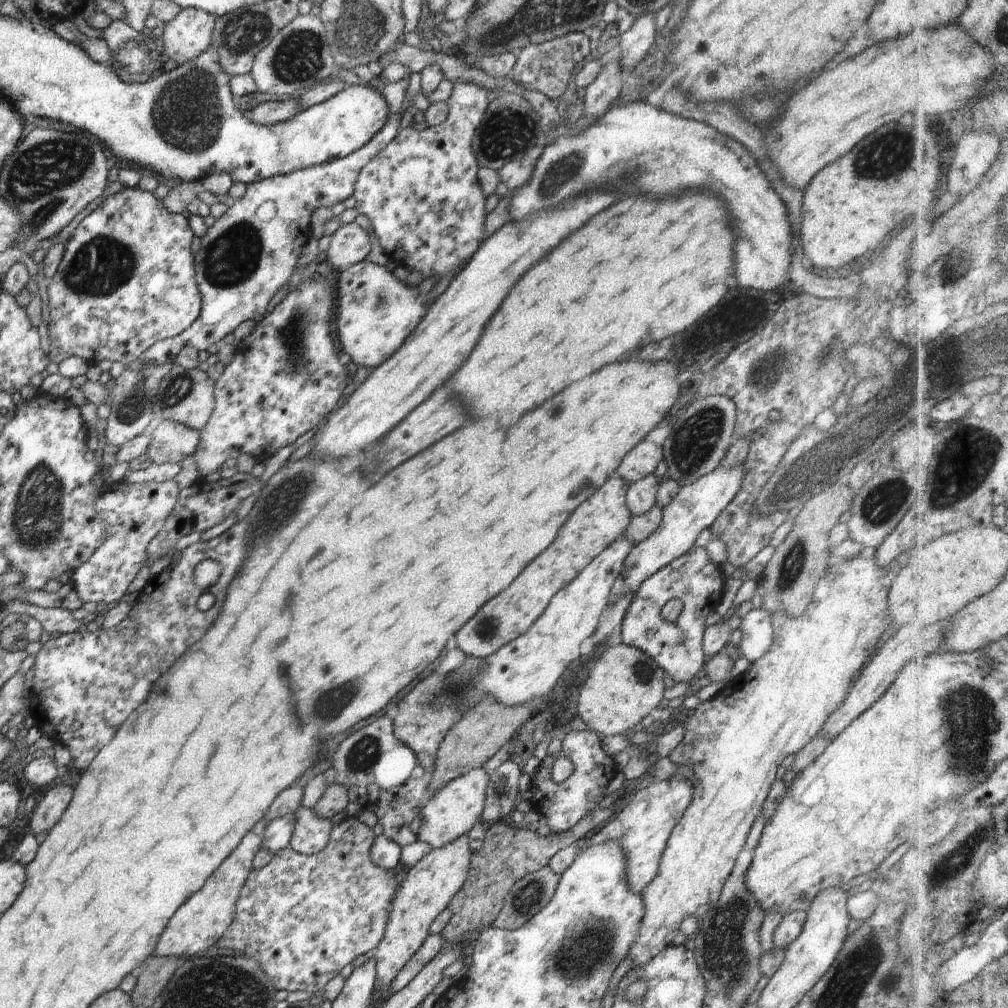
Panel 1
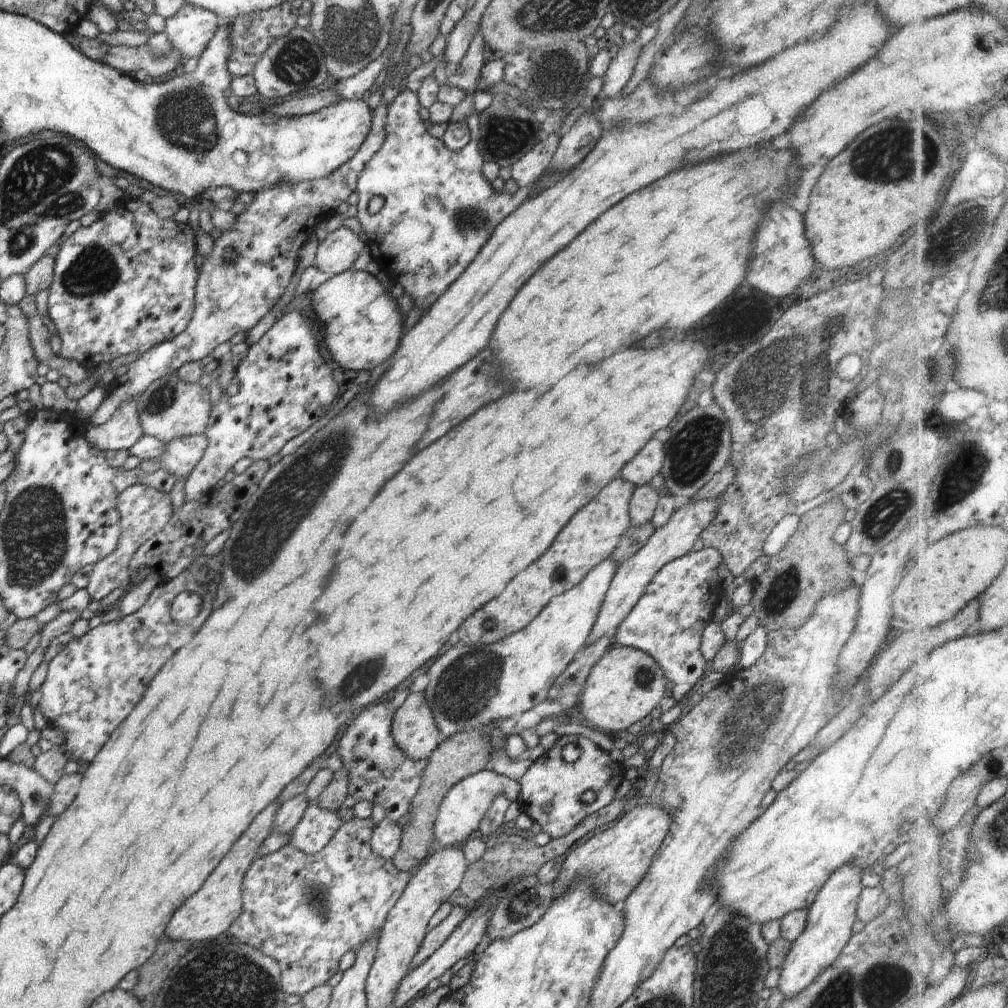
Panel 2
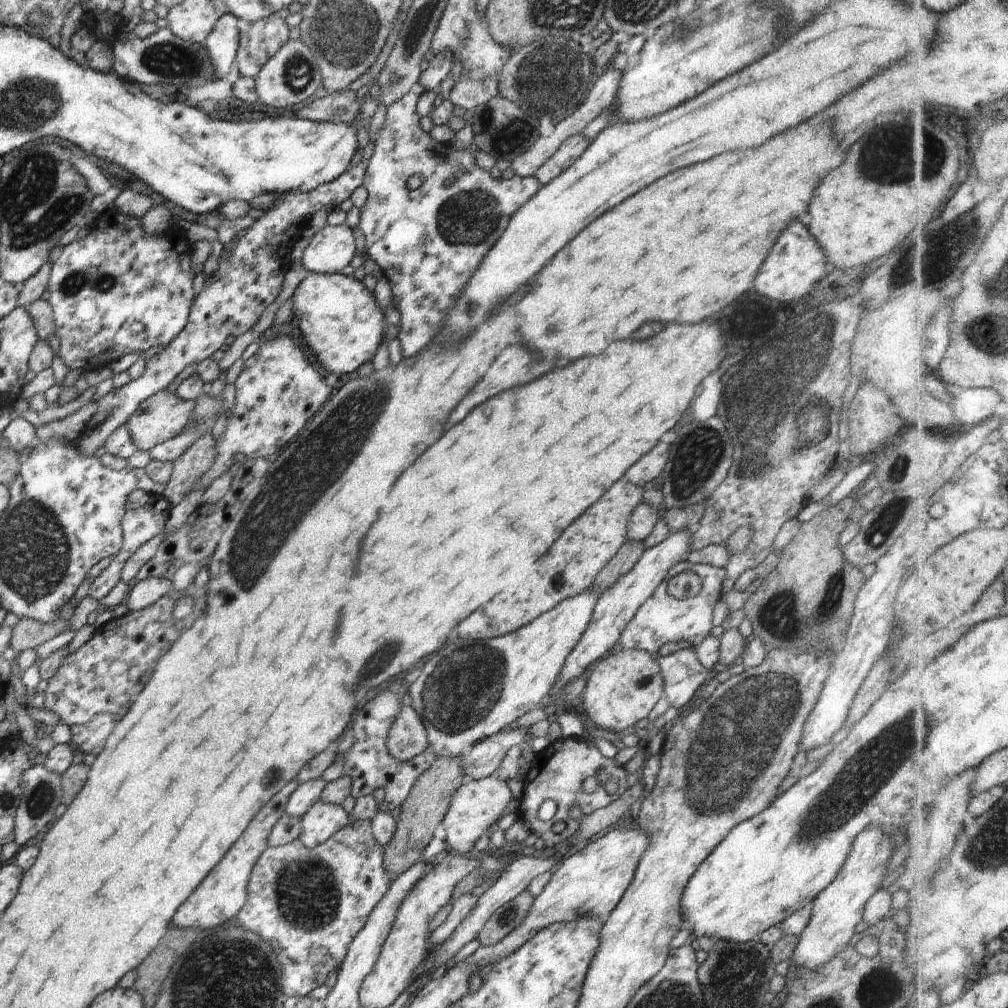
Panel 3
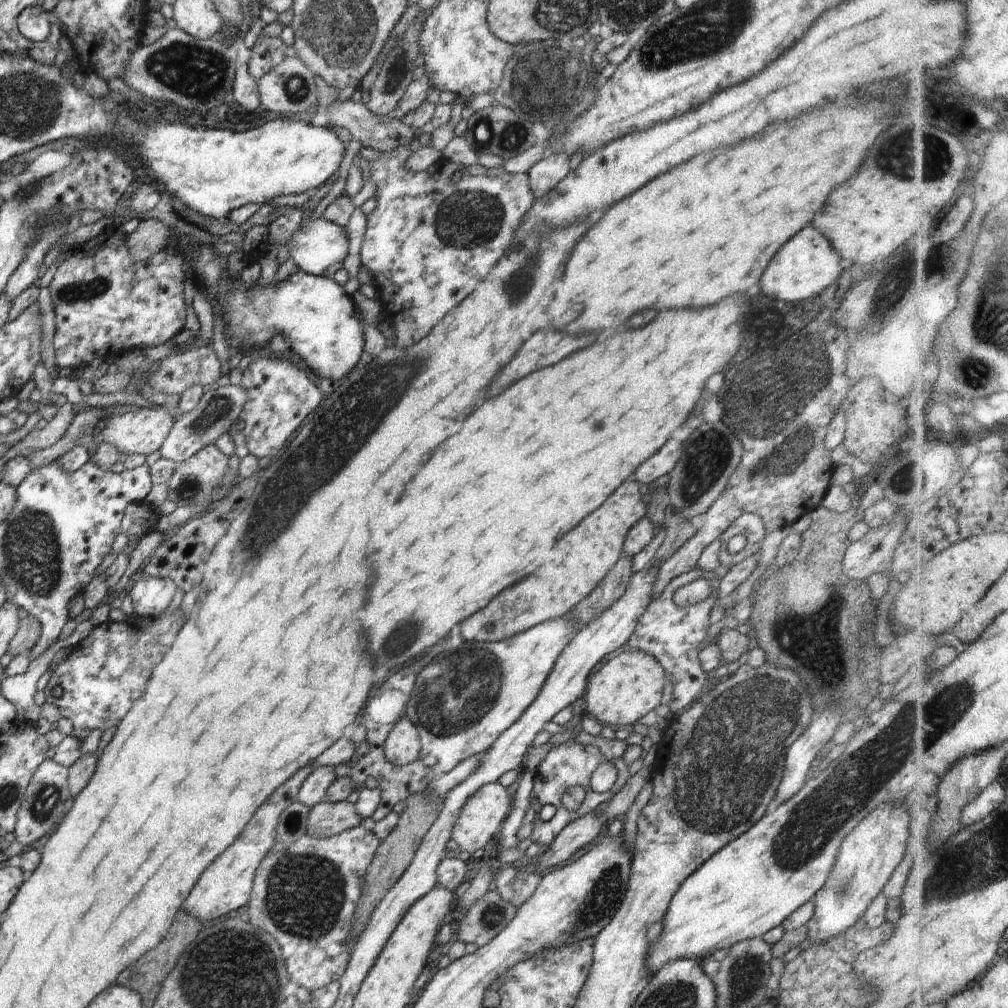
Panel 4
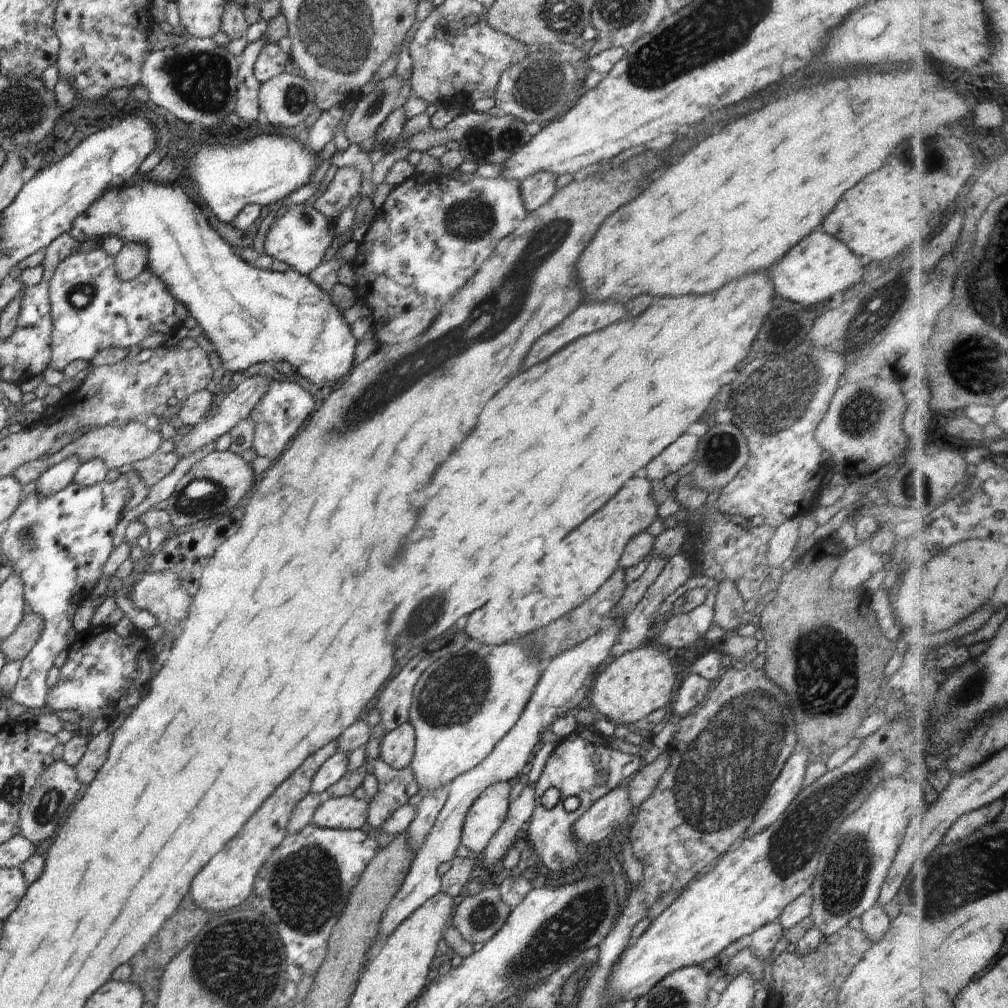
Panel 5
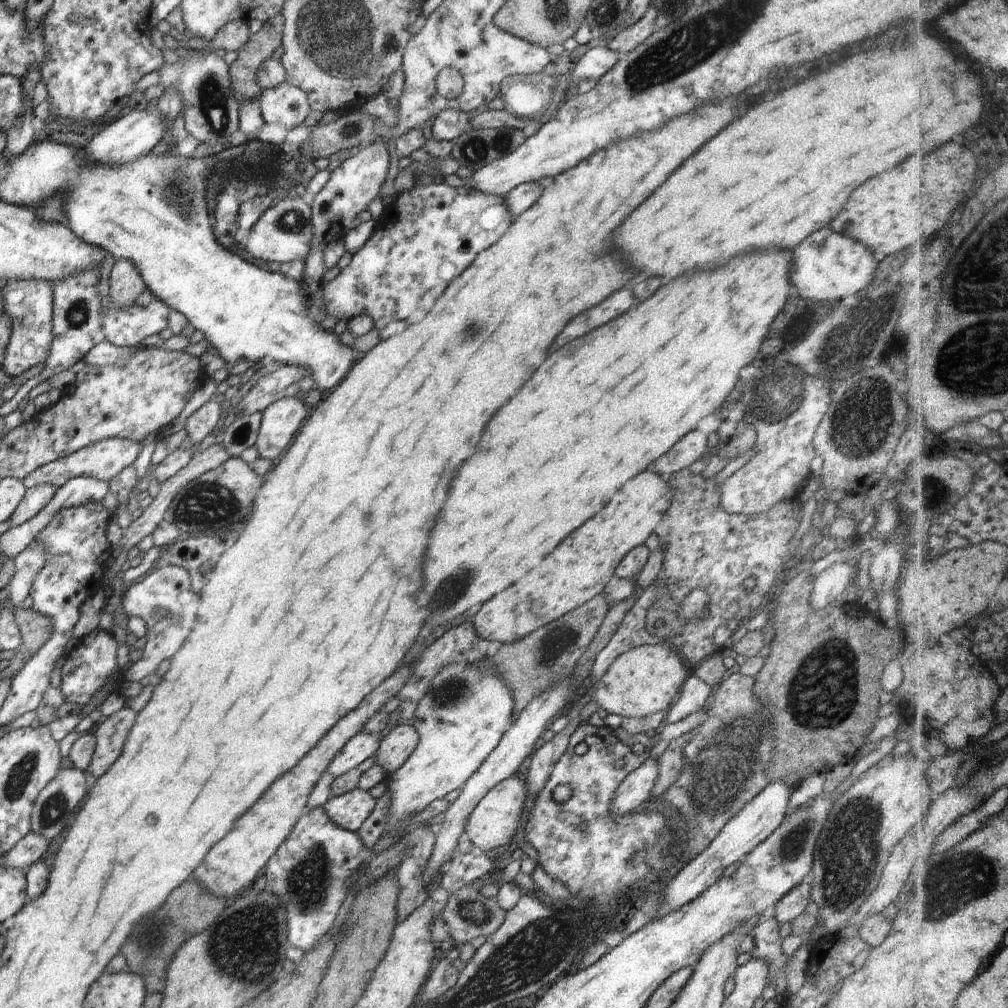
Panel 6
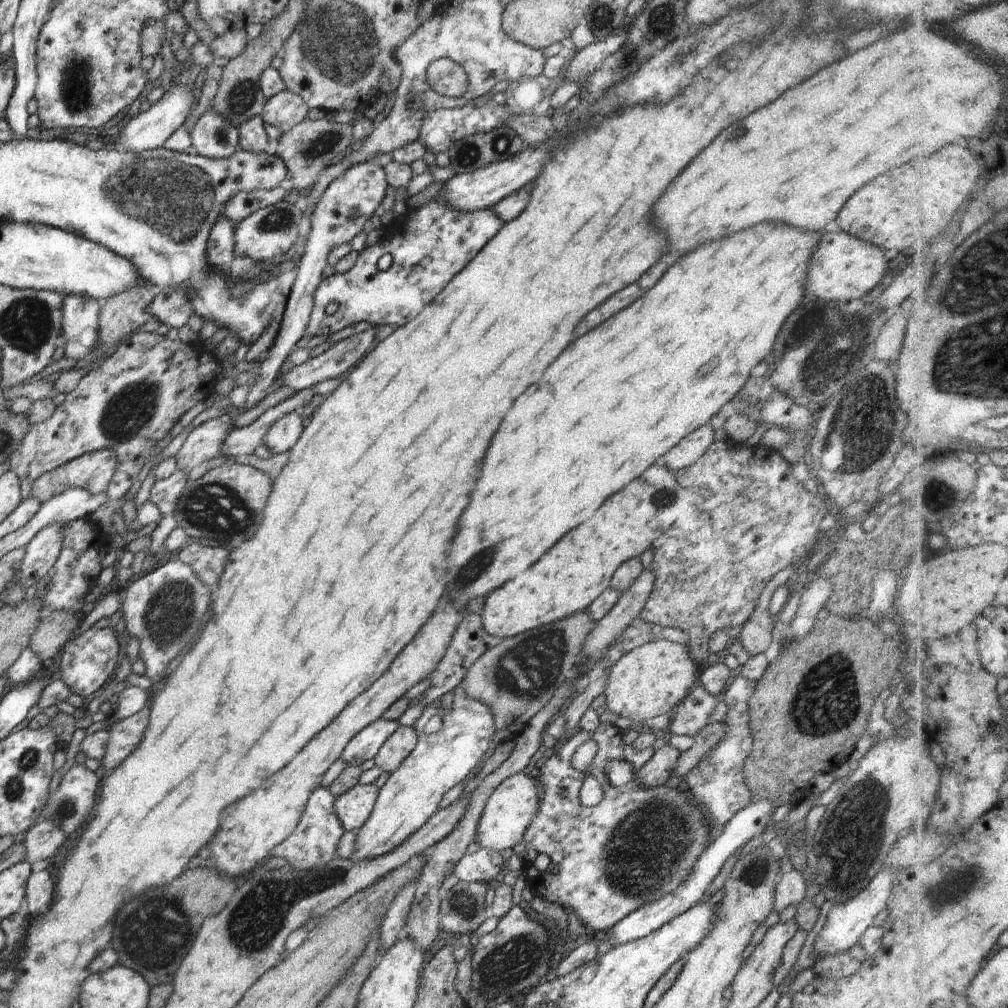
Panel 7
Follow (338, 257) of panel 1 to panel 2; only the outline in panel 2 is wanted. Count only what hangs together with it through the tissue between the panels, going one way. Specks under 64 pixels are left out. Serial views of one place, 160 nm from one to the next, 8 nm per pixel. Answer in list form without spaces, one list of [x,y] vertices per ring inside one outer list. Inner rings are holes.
[[[340,227],[319,243],[314,265],[322,272],[337,275],[353,269],[365,242],[347,227]]]

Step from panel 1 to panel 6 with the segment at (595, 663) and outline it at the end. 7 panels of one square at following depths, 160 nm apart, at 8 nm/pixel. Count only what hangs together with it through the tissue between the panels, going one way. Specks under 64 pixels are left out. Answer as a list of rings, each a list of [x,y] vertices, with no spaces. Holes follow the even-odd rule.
[[[668,644],[642,645],[623,652],[610,665],[597,684],[593,699],[603,714],[623,717],[647,717],[674,704],[686,680],[688,665]]]

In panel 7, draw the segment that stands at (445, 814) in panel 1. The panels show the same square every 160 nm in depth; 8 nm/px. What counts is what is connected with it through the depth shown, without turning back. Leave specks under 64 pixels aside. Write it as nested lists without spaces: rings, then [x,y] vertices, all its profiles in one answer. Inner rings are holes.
[[[518,773],[503,780],[484,805],[479,818],[475,841],[480,847],[494,849],[500,853],[506,848],[514,848],[522,842],[528,825],[538,814],[541,803],[541,792],[537,788],[534,775]]]

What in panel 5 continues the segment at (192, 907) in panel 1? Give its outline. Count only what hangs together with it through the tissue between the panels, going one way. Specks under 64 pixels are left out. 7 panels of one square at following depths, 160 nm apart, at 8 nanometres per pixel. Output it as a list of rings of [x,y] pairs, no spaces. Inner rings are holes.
[[[337,739],[325,744],[319,751],[313,752],[296,769],[296,772],[284,780],[270,795],[270,798],[254,812],[254,816],[244,824],[240,832],[224,845],[224,848],[196,873],[189,894],[196,906],[218,914],[240,906],[250,894],[253,894],[254,882],[260,867],[270,858],[272,852],[280,846],[287,833],[287,822],[296,803],[299,803],[310,791],[316,771],[337,752]]]

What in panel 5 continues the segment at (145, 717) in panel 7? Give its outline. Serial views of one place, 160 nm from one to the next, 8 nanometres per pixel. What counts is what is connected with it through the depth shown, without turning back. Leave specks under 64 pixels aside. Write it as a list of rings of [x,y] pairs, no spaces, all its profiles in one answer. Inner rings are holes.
[[[107,728],[100,731],[99,734],[89,737],[86,752],[75,767],[81,784],[90,784],[96,778],[98,770],[106,762],[113,736],[114,731]]]

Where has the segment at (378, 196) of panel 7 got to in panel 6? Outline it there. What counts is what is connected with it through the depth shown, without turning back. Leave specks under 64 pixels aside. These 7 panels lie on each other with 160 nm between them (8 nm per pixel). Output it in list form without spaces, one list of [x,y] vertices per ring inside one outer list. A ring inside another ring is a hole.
[[[378,138],[370,142],[365,145],[365,150],[362,148],[355,156],[346,159],[332,171],[330,180],[318,194],[315,194],[311,206],[313,235],[304,261],[302,278],[298,281],[301,284],[302,294],[308,296],[308,300],[312,300],[312,296],[320,295],[322,277],[326,271],[322,252],[329,242],[339,238],[344,239],[349,230],[360,224],[358,214],[367,210],[368,204],[378,198],[378,192],[386,180],[390,164],[387,143]]]

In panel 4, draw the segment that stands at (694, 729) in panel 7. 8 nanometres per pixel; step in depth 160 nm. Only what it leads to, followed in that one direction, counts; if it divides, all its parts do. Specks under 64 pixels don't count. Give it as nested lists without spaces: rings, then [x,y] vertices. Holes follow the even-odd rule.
[[[692,569],[690,572],[682,573],[659,594],[656,600],[650,601],[644,614],[640,616],[638,624],[627,640],[627,648],[640,649],[651,654],[672,679],[674,688],[672,688],[672,699],[667,704],[671,716],[676,715],[680,710],[690,706],[700,694],[702,686],[711,677],[701,667],[699,661],[700,642],[706,638],[708,628],[710,627],[710,612],[720,599],[722,579],[712,571],[703,571],[702,569]],[[698,579],[707,580],[710,583],[712,592],[710,596],[691,607],[679,607],[674,601],[674,593],[683,586],[690,584]]]

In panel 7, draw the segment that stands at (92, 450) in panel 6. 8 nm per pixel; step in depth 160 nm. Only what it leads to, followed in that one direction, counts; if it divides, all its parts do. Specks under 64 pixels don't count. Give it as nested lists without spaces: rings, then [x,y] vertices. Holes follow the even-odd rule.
[[[111,450],[83,454],[37,478],[31,494],[42,504],[71,488],[87,488],[92,494],[105,493],[116,465],[116,455]]]

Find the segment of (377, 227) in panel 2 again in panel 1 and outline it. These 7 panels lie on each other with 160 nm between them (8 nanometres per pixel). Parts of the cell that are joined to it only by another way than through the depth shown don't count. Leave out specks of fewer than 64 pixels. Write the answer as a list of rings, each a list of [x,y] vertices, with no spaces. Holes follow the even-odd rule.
[[[454,83],[451,97],[446,102],[449,106],[446,120],[421,131],[413,124],[401,128],[386,149],[362,168],[355,182],[355,210],[370,220],[384,254],[398,266],[408,266],[420,272],[424,279],[436,276],[439,281],[446,274],[456,272],[474,256],[483,242],[486,197],[479,185],[477,172],[480,166],[471,144],[489,105],[486,93],[486,89],[472,83]]]

